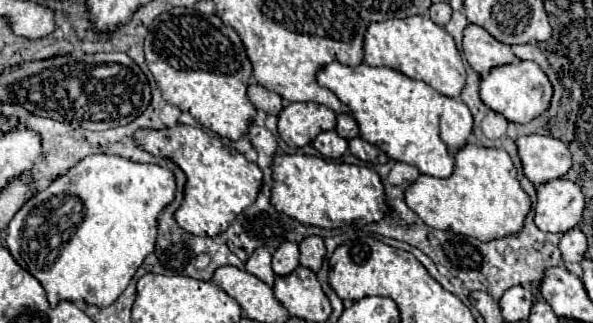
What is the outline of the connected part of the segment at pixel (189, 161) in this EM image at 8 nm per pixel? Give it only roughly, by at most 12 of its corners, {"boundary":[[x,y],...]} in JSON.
{"boundary":[[141,128],[133,144],[187,176],[177,224],[223,232],[261,170],[203,128]]}

